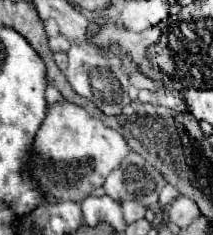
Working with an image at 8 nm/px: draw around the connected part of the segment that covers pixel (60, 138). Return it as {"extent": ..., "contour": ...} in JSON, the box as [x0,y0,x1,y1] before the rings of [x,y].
{"extent":[33,103,129,201],"contour":[[[73,103],[49,105],[33,143],[33,175],[53,201],[83,201],[95,187],[105,183],[105,177],[121,165],[127,153],[129,145],[123,135],[91,117],[83,107]]]}

